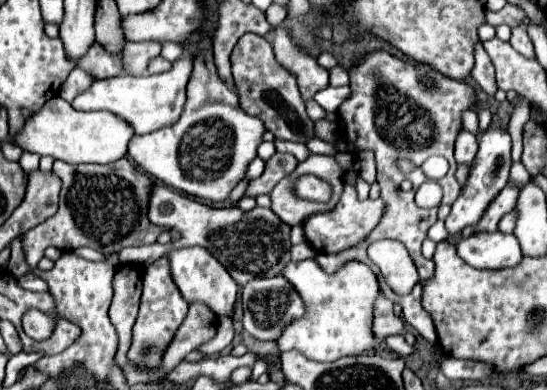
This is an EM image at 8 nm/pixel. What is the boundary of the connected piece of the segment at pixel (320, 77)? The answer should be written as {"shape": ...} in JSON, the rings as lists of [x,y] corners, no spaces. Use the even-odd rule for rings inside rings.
{"shape":[[[278,27],[274,37],[274,53],[280,65],[284,65],[288,71],[296,73],[300,93],[304,101],[312,99],[316,91],[324,89],[328,85],[328,71],[322,69],[314,57],[310,57],[306,51],[294,45],[288,31]]]}

